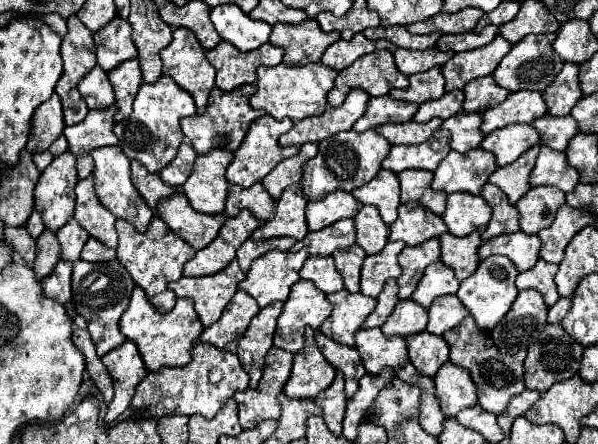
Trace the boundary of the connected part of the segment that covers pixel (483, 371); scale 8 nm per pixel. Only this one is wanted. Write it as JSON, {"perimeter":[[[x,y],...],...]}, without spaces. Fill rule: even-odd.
{"perimeter":[[[469,316],[459,326],[451,328],[443,334],[451,348],[451,364],[469,370],[477,392],[479,392],[479,406],[483,410],[489,410],[493,414],[501,414],[507,410],[507,404],[511,398],[515,398],[519,392],[525,390],[523,380],[523,360],[527,356],[527,350],[521,350],[517,354],[501,354],[495,344],[491,342],[491,336],[487,332],[477,330],[475,320]]]}

